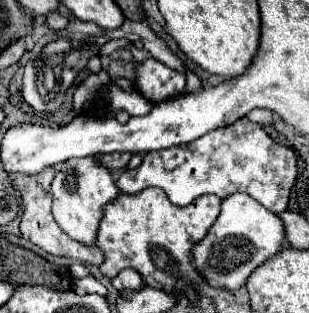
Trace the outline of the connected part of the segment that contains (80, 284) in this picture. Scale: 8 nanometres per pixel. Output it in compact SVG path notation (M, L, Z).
M83 277L83 279L75 279L73 281L73 291L79 295L87 295L87 293L99 293L103 297L107 297L107 289L103 283L99 283L99 279L95 277Z

